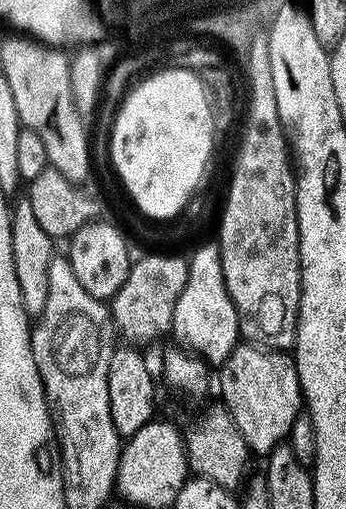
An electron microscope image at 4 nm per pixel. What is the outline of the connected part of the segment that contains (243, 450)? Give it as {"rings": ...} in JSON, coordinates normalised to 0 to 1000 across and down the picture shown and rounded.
{"rings":[[[645,794],[624,796],[598,800],[549,833],[546,847],[540,843],[532,847],[535,894],[546,906],[549,925],[566,937],[610,943],[647,963],[685,967],[699,961],[702,949],[723,929],[717,923],[725,886],[720,874],[702,864],[691,841],[679,841],[679,825],[668,825],[662,804]]]}

